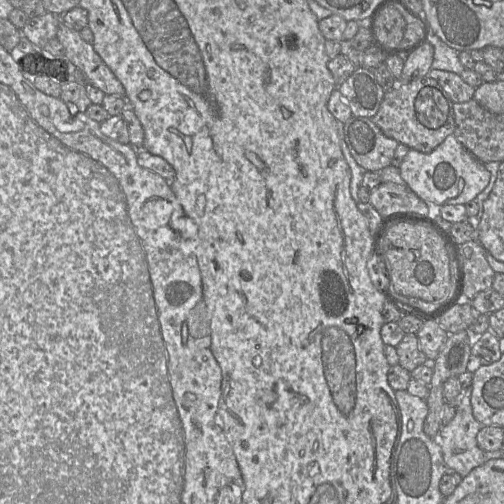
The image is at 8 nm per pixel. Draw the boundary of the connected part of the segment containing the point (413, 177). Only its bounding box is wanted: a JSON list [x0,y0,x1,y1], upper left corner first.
[399,134,490,211]

